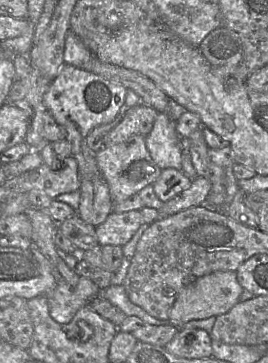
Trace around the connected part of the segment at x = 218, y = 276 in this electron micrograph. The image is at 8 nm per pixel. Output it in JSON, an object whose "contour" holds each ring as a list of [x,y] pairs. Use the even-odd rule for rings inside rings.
{"contour":[[[216,271],[198,278],[186,286],[177,296],[170,312],[169,321],[173,326],[180,325],[191,320],[216,317],[228,312],[240,301],[240,295],[244,288],[237,280],[236,271]]]}

